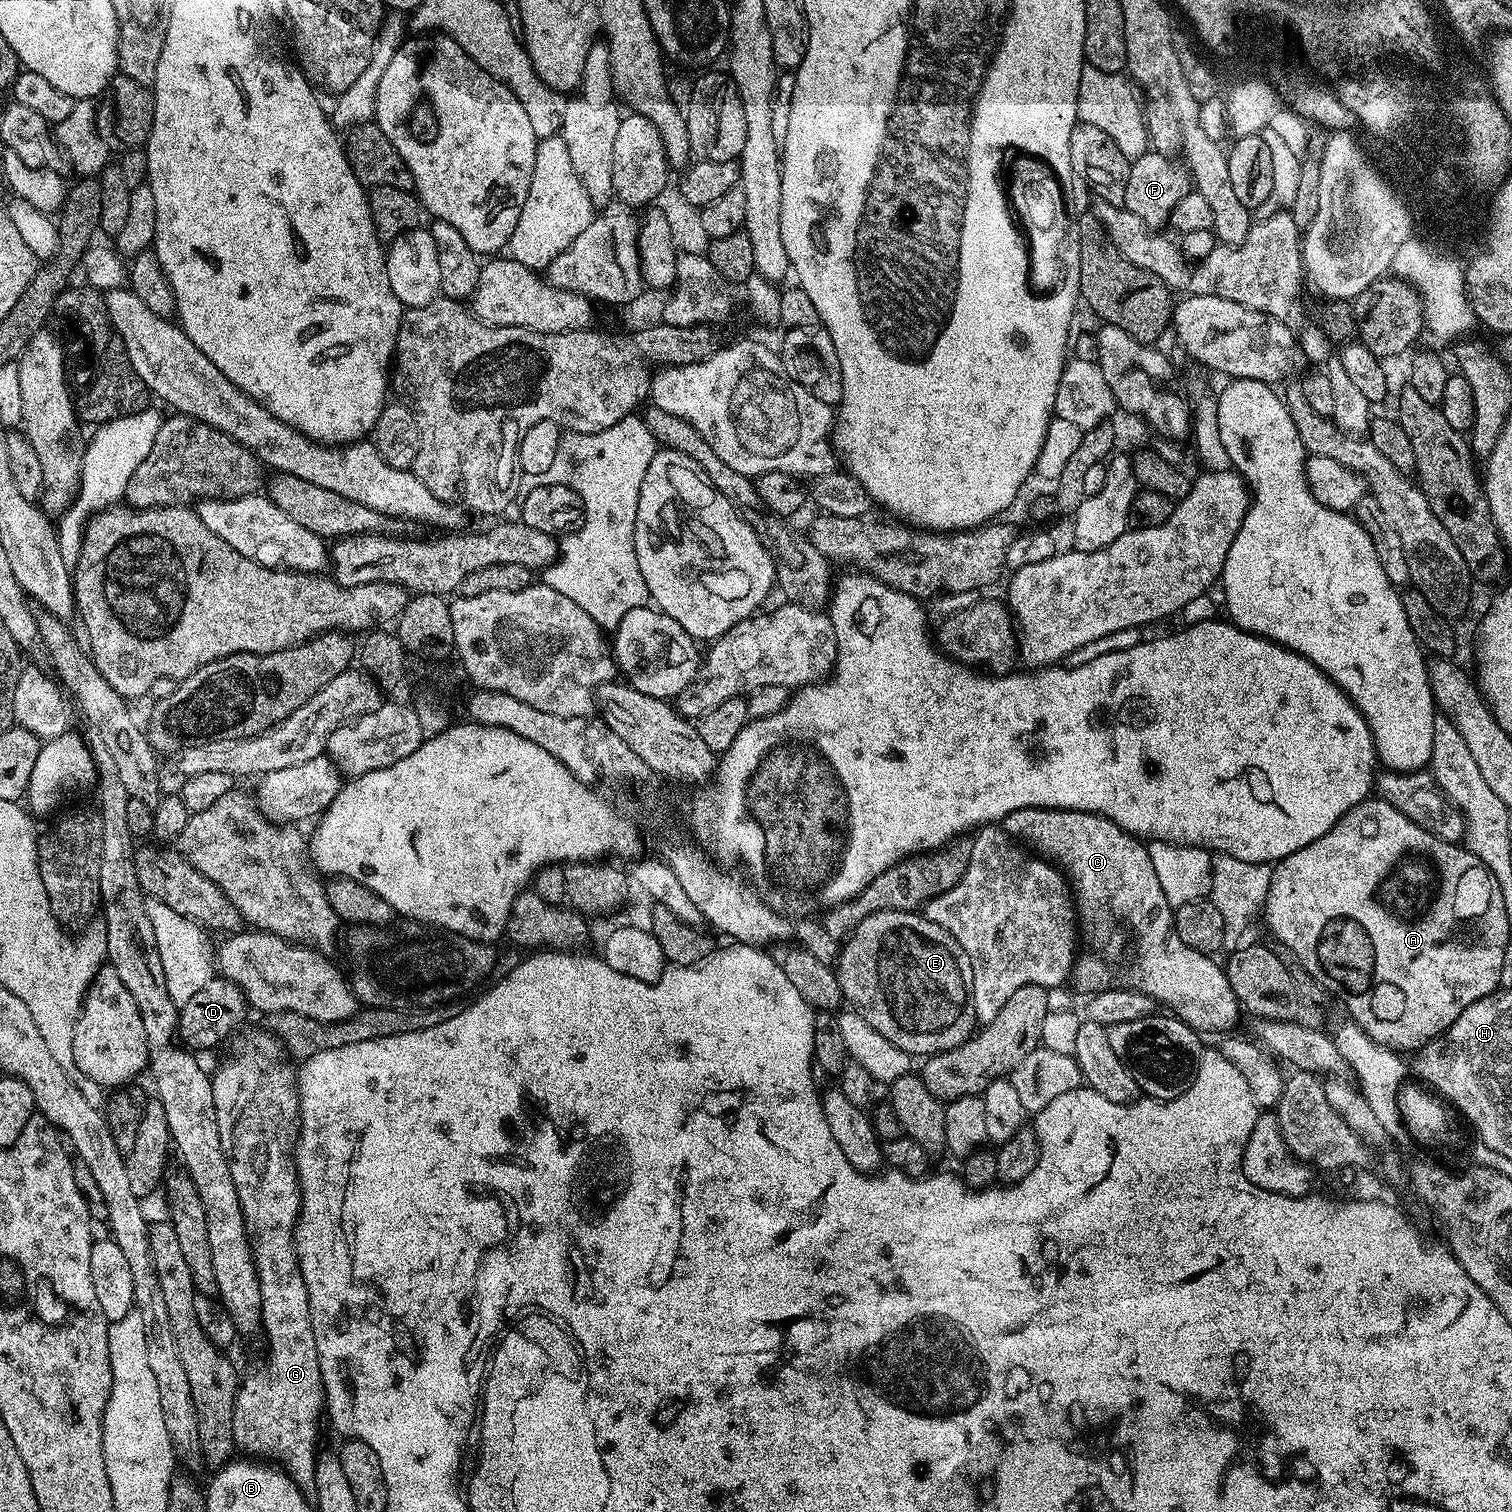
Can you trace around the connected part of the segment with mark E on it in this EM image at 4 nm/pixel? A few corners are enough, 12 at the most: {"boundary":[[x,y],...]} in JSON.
{"boundary":[[862,918],[847,1007],[912,1058],[977,1031],[970,958],[938,922]]}

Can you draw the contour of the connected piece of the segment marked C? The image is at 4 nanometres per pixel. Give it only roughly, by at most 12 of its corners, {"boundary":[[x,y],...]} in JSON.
{"boundary":[[1014,810],[1059,868],[1083,945],[1071,983],[1133,988],[1201,1034],[1242,1017],[1178,938],[1148,844],[1105,816]]}

